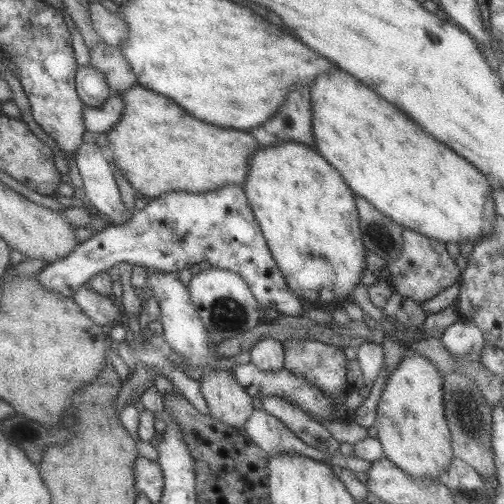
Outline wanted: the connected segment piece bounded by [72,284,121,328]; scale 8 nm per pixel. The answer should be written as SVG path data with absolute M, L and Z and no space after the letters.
M86 284L75 290L72 300L85 316L104 328L116 324L121 318L121 312L119 312L119 308L115 307L110 296L100 295L89 289Z

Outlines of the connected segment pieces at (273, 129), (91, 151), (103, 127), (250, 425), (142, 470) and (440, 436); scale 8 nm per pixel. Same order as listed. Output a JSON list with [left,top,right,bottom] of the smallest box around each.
[[247,86,314,147],[74,142,133,225],[81,94,123,133],[243,408,331,461],[133,456,163,503],[374,350,453,479]]

